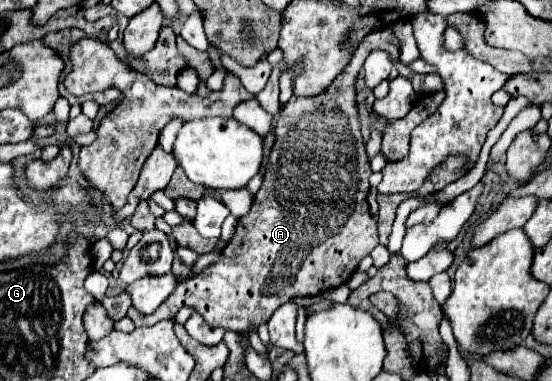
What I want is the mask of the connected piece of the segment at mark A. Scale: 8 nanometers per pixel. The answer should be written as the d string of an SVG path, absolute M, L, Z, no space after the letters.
M391 28L369 34L365 42L357 46L347 70L335 80L335 86L331 86L327 94L319 94L315 98L291 98L283 106L281 116L273 128L275 144L265 166L263 184L255 194L249 214L239 218L235 234L223 248L221 258L207 266L203 274L183 280L177 286L175 294L171 294L171 298L167 298L167 302L163 302L163 306L159 306L153 314L145 316L135 306L131 306L127 316L135 322L135 326L151 326L159 320L173 318L181 306L189 306L199 312L209 326L221 326L225 330L245 334L249 324L259 326L261 322L267 322L275 312L275 306L285 304L293 296L317 294L329 288L337 288L349 280L349 276L357 270L361 258L365 258L379 244L377 224L371 218L367 204L371 166L361 136L355 100L357 76L363 68L365 58L373 50L385 50L393 60L399 56L399 40L391 34Z

